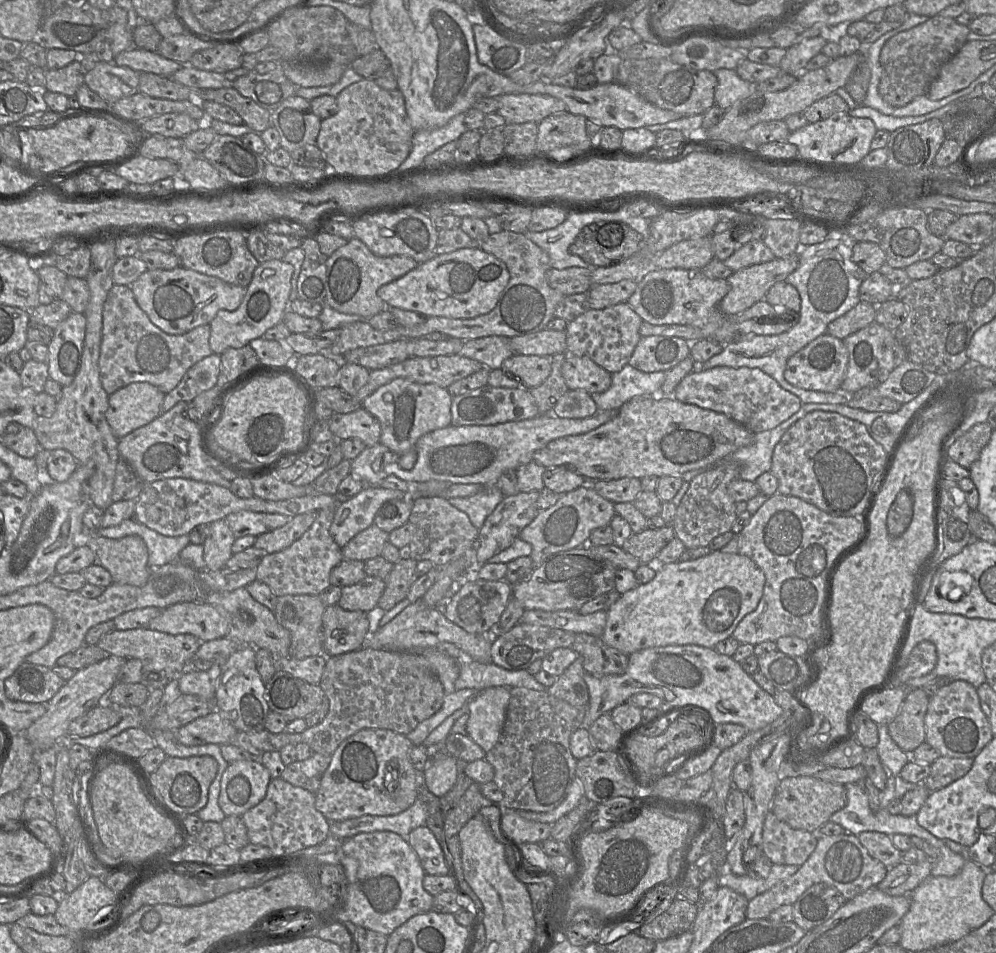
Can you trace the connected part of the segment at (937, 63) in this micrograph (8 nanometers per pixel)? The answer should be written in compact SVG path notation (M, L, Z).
M936 15L890 38L880 53L879 94L892 107L903 107L919 96L926 96L941 68L968 40L969 27L956 19Z

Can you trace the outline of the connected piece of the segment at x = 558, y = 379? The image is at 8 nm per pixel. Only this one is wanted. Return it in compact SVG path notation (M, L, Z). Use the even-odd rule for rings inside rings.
M565 353L555 354L551 358L551 373L539 386L529 389L540 414L551 414L557 401L569 390L562 375Z

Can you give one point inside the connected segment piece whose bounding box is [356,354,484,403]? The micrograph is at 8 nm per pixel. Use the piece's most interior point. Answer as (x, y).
(443, 370)

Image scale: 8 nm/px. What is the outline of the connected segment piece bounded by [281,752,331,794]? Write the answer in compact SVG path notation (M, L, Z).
M315 753L306 760L295 761L287 765L282 778L293 786L316 794L321 779L331 762L331 755Z

